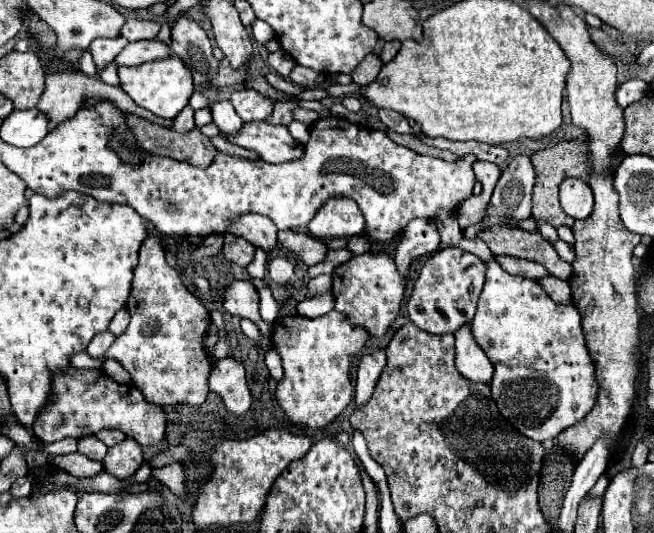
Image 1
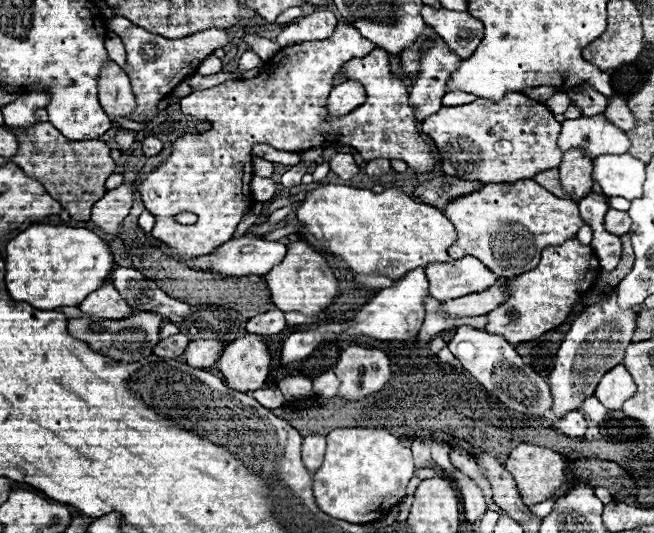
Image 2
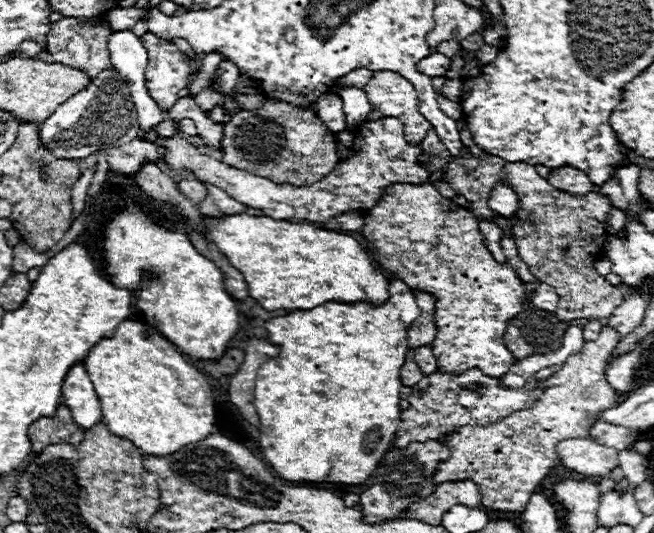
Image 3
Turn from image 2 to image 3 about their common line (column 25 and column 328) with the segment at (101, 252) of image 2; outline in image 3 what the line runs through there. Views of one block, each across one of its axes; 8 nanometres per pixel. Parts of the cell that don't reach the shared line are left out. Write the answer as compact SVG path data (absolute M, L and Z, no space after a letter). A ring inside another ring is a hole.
M232 214L210 218L204 216L204 238L214 242L222 254L226 254L228 262L242 272L248 284L248 294L258 300L258 304L266 310L312 310L326 302L356 302L356 300L372 300L382 302L386 298L388 280L380 264L366 252L366 248L354 240L352 236L338 234L332 230L314 228L308 223L284 222L272 220L268 216L248 216L248 214Z

